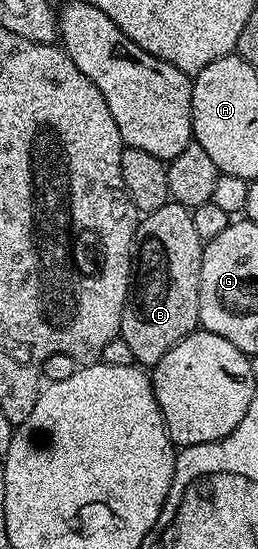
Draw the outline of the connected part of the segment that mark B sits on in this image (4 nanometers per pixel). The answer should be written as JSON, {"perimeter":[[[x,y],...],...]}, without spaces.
{"perimeter":[[[169,202],[142,217],[139,227],[135,230],[133,283],[127,294],[119,327],[121,339],[128,344],[129,350],[133,350],[136,365],[155,365],[174,344],[181,342],[190,332],[200,327],[199,283],[204,243],[193,227],[190,208]]]}

